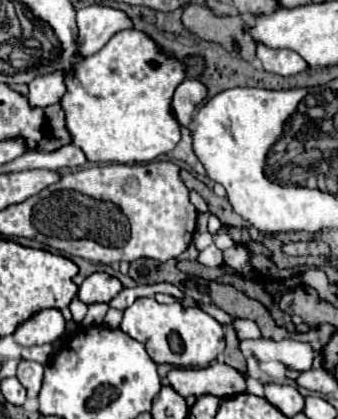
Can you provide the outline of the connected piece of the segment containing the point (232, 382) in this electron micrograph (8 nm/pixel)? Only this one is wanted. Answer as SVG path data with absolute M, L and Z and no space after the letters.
M213 363L205 369L171 369L167 381L183 397L229 397L245 391L243 375L225 363Z

